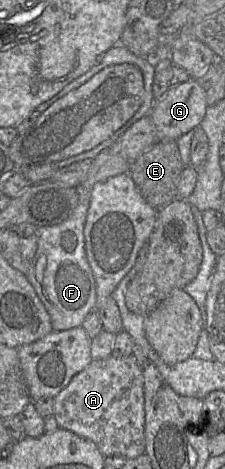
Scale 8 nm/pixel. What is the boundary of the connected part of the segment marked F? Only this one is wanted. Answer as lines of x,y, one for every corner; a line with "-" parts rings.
82,194
80,202
65,221
53,226
37,226
37,250
25,276
49,313
53,331
80,327
88,313
96,310
96,285
84,239
89,204
88,194

